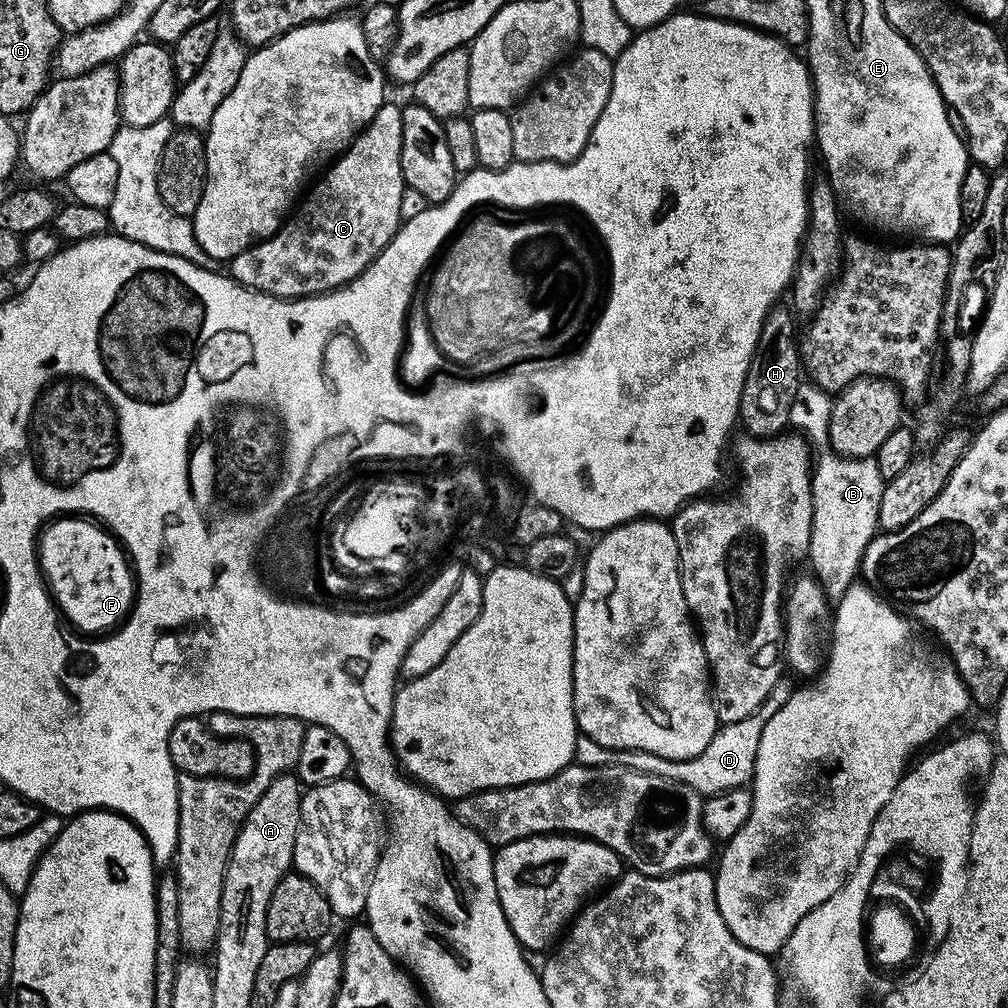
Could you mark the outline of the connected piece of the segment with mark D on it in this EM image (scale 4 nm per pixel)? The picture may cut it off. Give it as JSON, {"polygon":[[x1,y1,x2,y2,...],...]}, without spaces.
{"polygon":[[782,678,774,682,770,694,766,694,764,701,746,718,738,722,720,724,712,733,710,742,702,754,698,754,689,760,667,760,658,754,640,752,634,750,620,750,618,748,604,748,598,742,594,742,583,734,576,738,575,763,582,766,626,766,630,770,638,770,642,774,658,774,662,778,670,778,674,782,682,782,690,786,701,797,719,796,726,790,743,788,751,785,752,775,756,772,756,759,760,756,760,743,765,743,766,733,769,731,774,714,786,706,786,702,792,697,794,684,788,678]]}

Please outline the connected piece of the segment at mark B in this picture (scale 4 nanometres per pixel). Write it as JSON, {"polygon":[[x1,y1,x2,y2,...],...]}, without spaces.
{"polygon":[[802,382,790,406,789,425,804,437,814,453,811,490,812,528,811,544,807,555,808,563,810,562,812,566,810,570,813,577,822,585,829,601,837,602,843,598,849,586,855,583,865,548,877,535,878,509,879,503,882,502,882,490,886,481,882,478,881,471,878,470,877,462,873,457,844,457,833,450,829,442,832,401,831,395,815,384]]}

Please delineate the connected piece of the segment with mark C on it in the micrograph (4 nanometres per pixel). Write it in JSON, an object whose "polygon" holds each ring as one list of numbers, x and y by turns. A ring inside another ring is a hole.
{"polygon":[[386,102,364,127,364,131,335,157,331,165,333,168,309,190,308,197,306,192,280,229,230,261,232,279,243,288,251,288,253,292,265,292,267,296,279,296,282,300,301,300,303,296,321,296,323,292,343,288,353,278,361,276,395,238,402,223,400,207,406,204,406,185,401,158,402,108,399,103]]}

